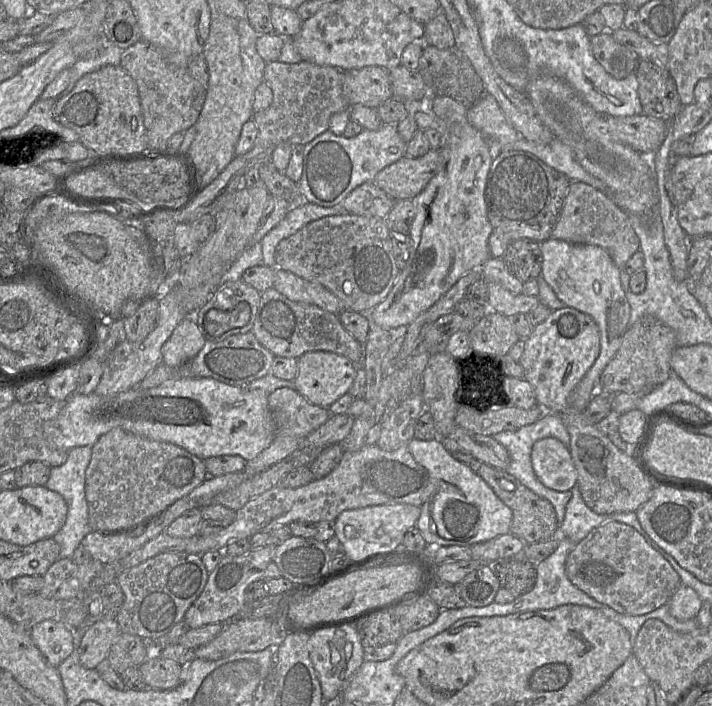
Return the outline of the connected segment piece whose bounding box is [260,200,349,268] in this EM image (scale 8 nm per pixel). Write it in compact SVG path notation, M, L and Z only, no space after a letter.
M301 200L292 205L285 217L260 241L262 243L263 264L274 268L276 266L275 250L278 243L296 233L309 222L325 216L347 213L349 212L341 204L326 207Z

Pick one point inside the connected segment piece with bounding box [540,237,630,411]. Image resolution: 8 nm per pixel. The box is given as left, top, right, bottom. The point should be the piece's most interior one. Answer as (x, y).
(584, 277)

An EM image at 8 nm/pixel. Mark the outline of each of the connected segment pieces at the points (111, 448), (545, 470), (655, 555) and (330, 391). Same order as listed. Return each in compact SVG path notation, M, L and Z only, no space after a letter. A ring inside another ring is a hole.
M114 428L92 446L91 460L85 473L90 529L103 533L133 529L188 495L207 476L205 461L187 450Z
M556 438L536 441L531 463L537 478L548 488L568 491L577 484L578 473L569 448Z
M616 521L594 528L569 553L569 580L596 601L627 615L647 614L667 604L682 585L672 565L633 527Z
M312 351L298 359L297 375L293 380L295 390L312 404L328 408L349 392L356 376L357 365L348 358L328 351Z

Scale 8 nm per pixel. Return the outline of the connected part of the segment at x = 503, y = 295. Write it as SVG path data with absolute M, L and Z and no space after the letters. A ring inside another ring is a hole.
M488 282L488 289L488 309L507 317L518 313L528 314L540 303L538 296L527 296L524 293L514 294L494 282Z

